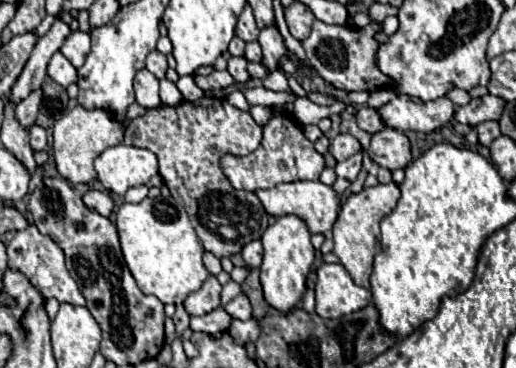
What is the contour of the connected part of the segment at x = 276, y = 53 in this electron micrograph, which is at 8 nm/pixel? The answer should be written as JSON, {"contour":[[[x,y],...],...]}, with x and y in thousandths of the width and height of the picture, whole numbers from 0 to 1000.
{"contour":[[[516,73],[504,84],[504,101],[500,101],[500,117],[508,128],[508,177],[516,182],[519,198],[535,193],[543,182],[543,160],[550,149],[558,149],[558,133],[539,90],[535,73]]]}

